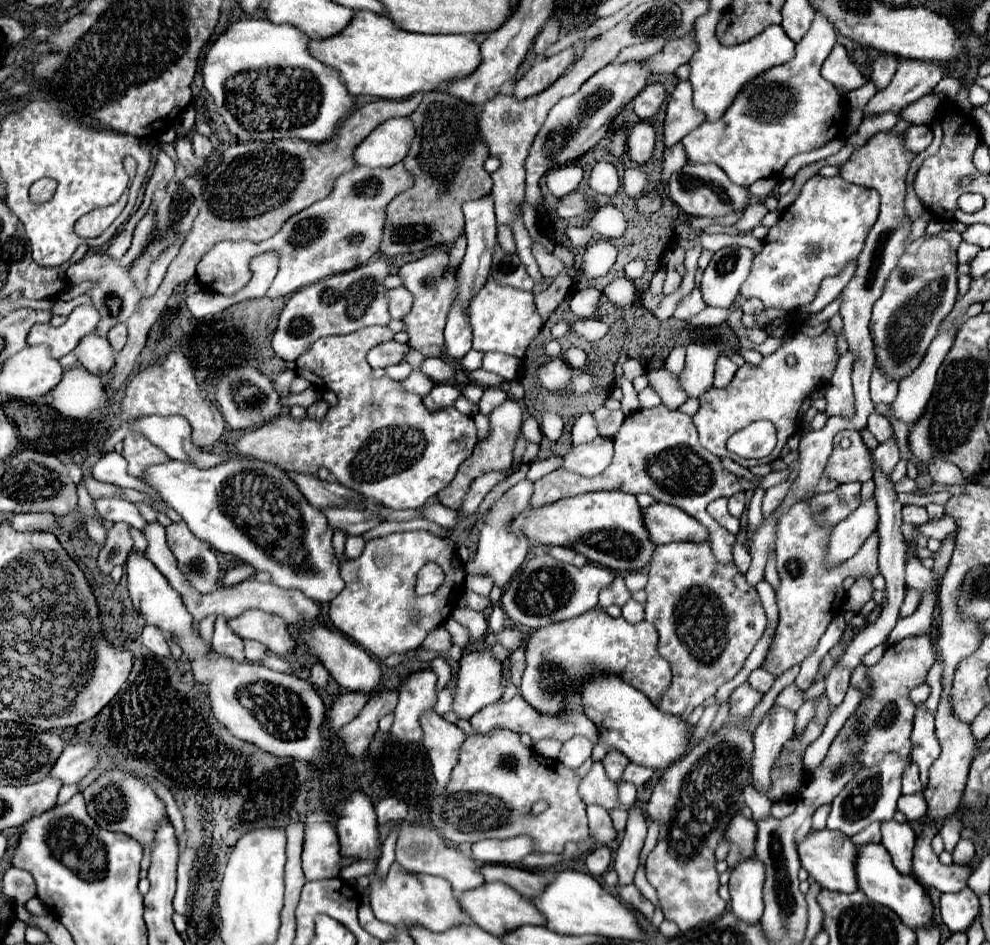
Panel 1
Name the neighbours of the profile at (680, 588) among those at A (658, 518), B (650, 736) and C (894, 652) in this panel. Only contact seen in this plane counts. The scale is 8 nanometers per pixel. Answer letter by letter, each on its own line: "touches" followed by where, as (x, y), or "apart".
A: touches (683, 540)
B: touches (671, 713)
C: apart

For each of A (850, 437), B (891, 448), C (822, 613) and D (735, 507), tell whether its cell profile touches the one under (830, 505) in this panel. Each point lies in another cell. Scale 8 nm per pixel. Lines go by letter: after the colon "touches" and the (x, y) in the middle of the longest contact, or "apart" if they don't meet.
A: touches (850, 482)
B: apart
C: touches (817, 516)
D: apart

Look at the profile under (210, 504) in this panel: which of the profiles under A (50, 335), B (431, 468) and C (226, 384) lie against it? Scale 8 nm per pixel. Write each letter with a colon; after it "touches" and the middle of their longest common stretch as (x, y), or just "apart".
A: apart
B: touches (263, 459)
C: apart

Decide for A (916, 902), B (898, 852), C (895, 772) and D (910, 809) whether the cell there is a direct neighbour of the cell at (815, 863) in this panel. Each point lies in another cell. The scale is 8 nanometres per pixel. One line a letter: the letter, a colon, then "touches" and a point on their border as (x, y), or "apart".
A: touches (855, 868)
B: apart
C: touches (839, 831)
D: apart

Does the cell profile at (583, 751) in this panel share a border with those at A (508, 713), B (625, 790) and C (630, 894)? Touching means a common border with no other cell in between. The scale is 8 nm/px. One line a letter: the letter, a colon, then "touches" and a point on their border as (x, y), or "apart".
A: touches (581, 735)
B: apart
C: apart

